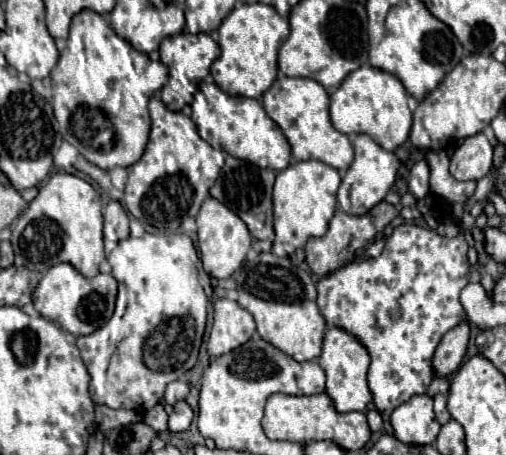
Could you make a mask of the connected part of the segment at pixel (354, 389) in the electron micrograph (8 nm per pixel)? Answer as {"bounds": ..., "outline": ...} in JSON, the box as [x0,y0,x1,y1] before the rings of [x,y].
{"bounds":[318,328,372,412],"outline":[[[330,328],[324,336],[324,348],[318,358],[318,364],[326,372],[326,394],[334,400],[338,412],[364,412],[368,402],[372,400],[368,382],[366,382],[366,372],[370,366],[370,356],[368,350],[346,330],[342,328]]]}

